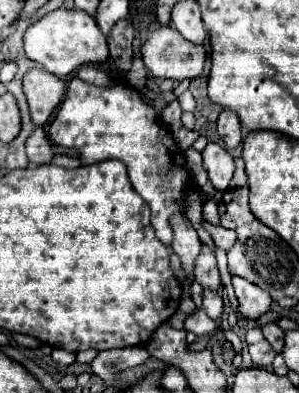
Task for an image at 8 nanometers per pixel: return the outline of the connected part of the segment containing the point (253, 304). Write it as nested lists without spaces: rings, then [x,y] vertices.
[[[233,276],[233,288],[235,288],[235,296],[237,300],[241,302],[239,306],[239,314],[245,318],[245,320],[259,320],[265,312],[271,310],[271,296],[269,292],[257,288],[255,284],[247,282],[245,278],[241,276]]]

